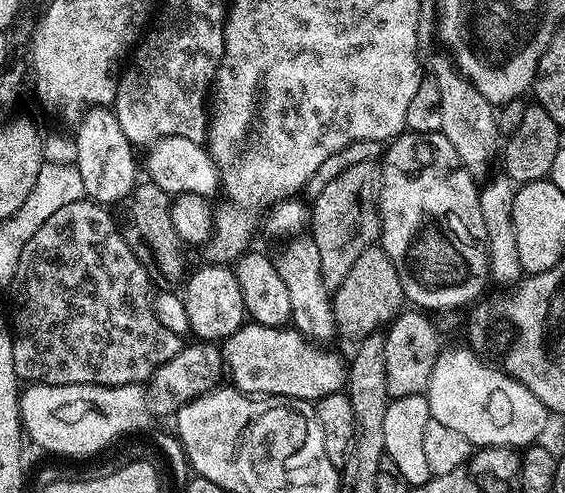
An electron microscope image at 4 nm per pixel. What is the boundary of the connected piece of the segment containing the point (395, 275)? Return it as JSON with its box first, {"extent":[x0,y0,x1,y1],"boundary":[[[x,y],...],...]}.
{"extent":[331,247,405,339],"boundary":[[[382,247],[361,251],[349,275],[345,275],[343,282],[333,290],[331,305],[336,330],[347,337],[355,337],[354,339],[362,339],[371,333],[380,332],[399,316],[405,305],[401,279],[397,267],[393,267],[389,255]]]}

